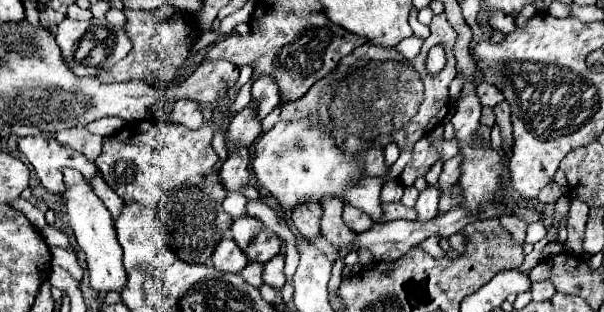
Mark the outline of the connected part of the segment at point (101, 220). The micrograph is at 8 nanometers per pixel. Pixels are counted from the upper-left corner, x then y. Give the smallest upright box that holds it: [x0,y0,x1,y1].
[61,168,127,292]

